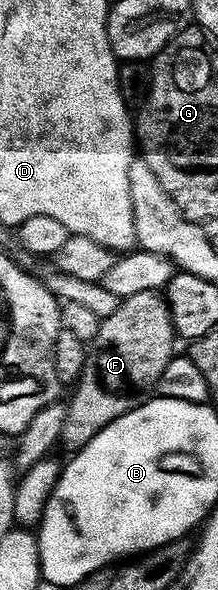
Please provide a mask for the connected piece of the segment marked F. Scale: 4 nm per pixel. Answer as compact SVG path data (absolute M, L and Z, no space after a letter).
M160 291L137 292L134 296L122 299L115 312L100 321L98 333L86 353L85 363L74 385L75 390L67 400L59 441L62 448L64 446L68 452L80 450L107 424L140 406L154 391L163 369L174 357L174 344L177 344L176 330L171 320L169 306Z

